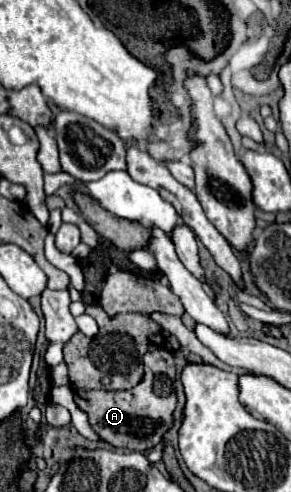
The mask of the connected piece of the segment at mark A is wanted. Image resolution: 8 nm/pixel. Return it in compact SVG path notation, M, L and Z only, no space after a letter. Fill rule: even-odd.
M144 362L144 368L146 368L144 380L132 390L120 390L120 392L90 390L88 394L74 392L76 406L80 406L80 410L88 414L96 434L114 448L126 448L136 452L152 450L158 442L162 442L162 436L172 428L172 422L174 422L172 414L174 414L178 398L176 394L158 396L154 392L154 380L156 380L156 374L160 372L164 374L164 370L150 370L146 362Z

